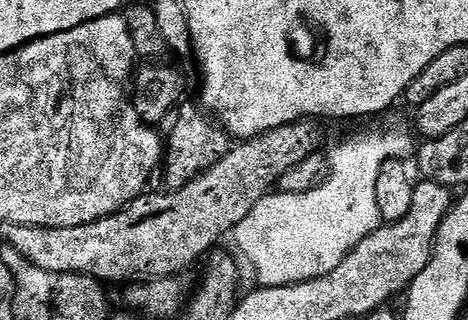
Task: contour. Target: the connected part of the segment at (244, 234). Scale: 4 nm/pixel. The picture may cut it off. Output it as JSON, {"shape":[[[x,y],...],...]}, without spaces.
{"shape":[[[373,129],[370,133],[357,133],[350,141],[339,142],[327,153],[329,177],[315,191],[307,191],[303,195],[277,191],[271,199],[253,208],[251,215],[237,225],[235,238],[241,248],[240,256],[245,256],[253,264],[262,286],[283,287],[319,279],[327,275],[327,271],[335,271],[345,256],[359,243],[363,243],[371,231],[377,229],[379,218],[375,203],[375,183],[379,183],[379,171],[383,163],[408,158],[408,153],[410,156],[414,152],[414,134],[410,133],[405,129],[385,129],[382,133]]]}

